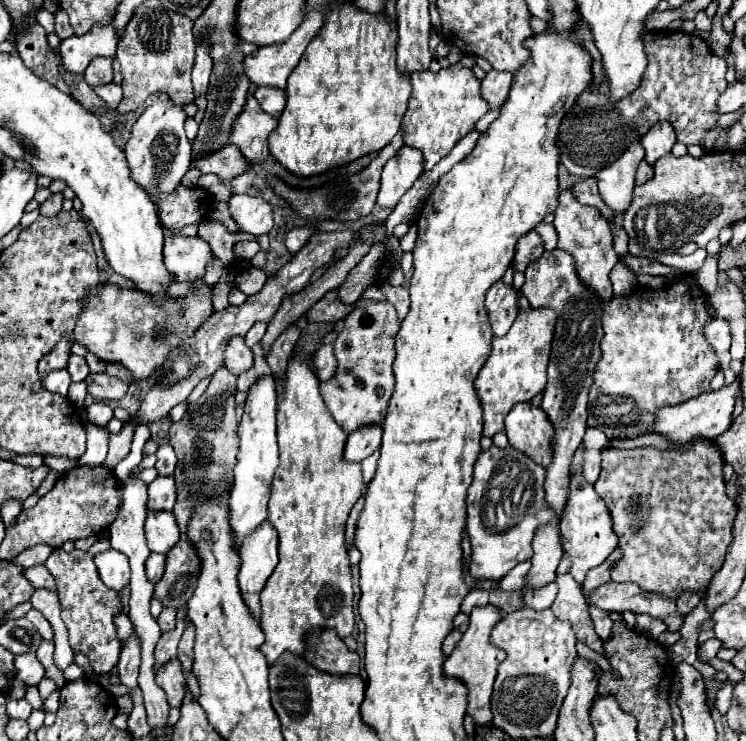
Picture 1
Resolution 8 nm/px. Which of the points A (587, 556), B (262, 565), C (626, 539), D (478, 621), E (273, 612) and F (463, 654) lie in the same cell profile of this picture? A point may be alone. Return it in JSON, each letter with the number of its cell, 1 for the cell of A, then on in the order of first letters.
{"A":1,"B":2,"C":3,"D":4,"E":5,"F":4}

